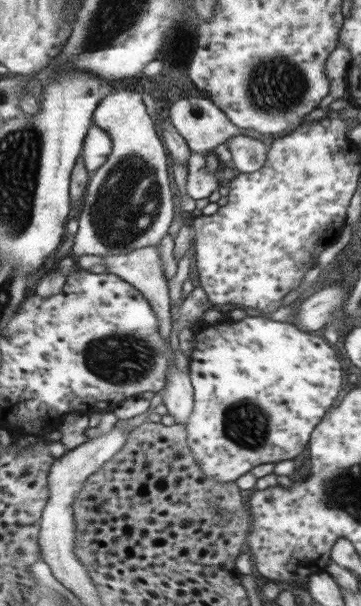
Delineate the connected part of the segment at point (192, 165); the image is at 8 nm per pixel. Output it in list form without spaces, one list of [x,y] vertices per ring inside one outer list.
[[[191,151],[188,160],[188,179],[184,192],[195,200],[207,198],[219,188],[217,176],[214,172],[209,172],[205,164],[207,162],[204,155]]]

